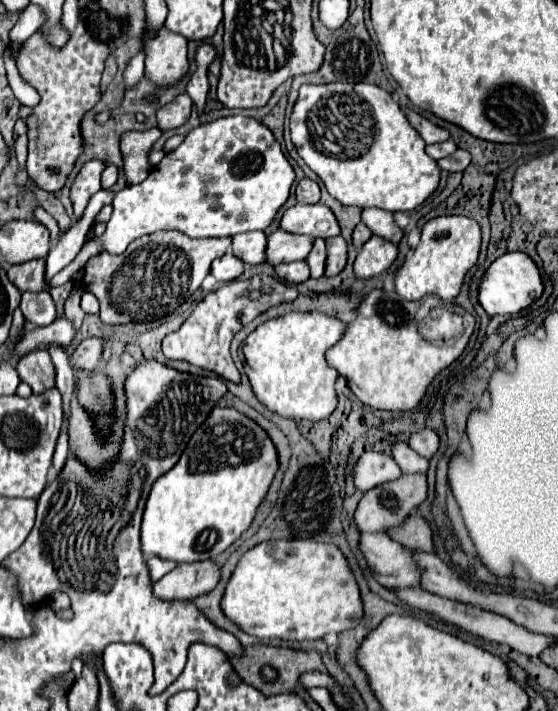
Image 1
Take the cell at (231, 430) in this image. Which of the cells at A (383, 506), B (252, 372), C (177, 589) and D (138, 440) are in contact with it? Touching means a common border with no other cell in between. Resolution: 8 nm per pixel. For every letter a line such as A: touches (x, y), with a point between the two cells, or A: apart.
A: apart
B: apart
C: touches (195, 561)
D: touches (182, 451)

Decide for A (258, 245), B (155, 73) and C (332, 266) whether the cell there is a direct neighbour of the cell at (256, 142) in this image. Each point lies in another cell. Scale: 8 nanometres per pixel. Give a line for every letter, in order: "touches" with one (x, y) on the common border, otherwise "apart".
A: touches (247, 231)
B: apart
C: apart

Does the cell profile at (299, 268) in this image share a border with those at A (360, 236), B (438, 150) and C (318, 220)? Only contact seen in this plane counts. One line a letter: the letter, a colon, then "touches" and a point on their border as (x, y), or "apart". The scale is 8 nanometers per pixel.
A: apart
B: apart
C: apart

